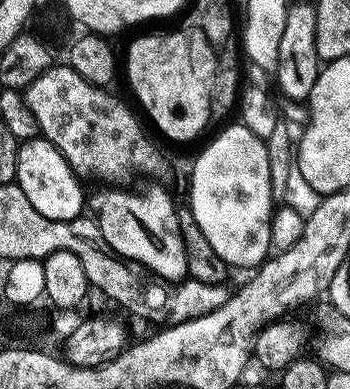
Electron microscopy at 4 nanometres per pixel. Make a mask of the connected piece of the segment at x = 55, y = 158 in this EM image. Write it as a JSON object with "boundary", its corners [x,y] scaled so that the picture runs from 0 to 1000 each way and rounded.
{"boundary":[[[109,347],[86,362],[57,365],[49,375],[54,388],[54,419],[49,422],[46,473],[77,501],[89,532],[111,542],[111,553],[134,553],[149,568],[209,568],[234,555],[249,527],[249,496],[231,488],[223,447],[180,409],[166,383]]]}

